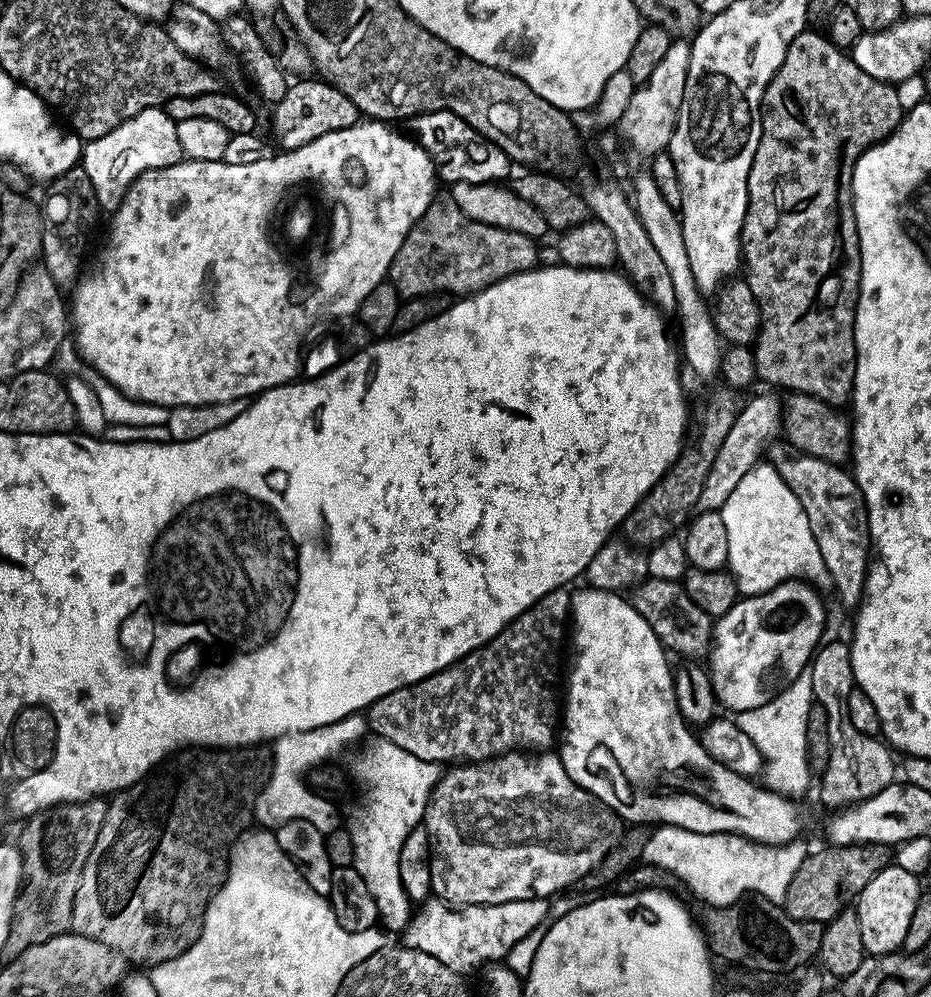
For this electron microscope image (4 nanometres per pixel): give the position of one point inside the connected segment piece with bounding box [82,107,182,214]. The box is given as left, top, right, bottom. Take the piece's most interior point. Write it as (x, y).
(149, 140)

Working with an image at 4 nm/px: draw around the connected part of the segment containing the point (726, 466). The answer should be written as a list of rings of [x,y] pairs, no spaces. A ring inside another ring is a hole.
[[[760,392],[753,400],[743,401],[736,415],[736,421],[730,432],[721,436],[715,445],[716,453],[711,453],[711,464],[705,481],[702,482],[701,493],[698,494],[695,507],[704,512],[715,513],[730,498],[734,486],[746,476],[755,464],[761,463],[763,440],[772,440],[782,428],[782,400],[778,395],[771,396],[768,392]]]

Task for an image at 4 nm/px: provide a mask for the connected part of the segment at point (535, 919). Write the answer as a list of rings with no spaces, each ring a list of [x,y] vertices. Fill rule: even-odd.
[[[429,898],[413,911],[412,920],[402,933],[402,944],[406,948],[422,950],[422,954],[430,954],[430,958],[438,958],[438,962],[458,973],[468,974],[471,968],[479,969],[489,962],[503,961],[514,942],[522,942],[526,934],[537,931],[549,919],[548,904],[547,899],[541,898],[449,906],[439,898]]]

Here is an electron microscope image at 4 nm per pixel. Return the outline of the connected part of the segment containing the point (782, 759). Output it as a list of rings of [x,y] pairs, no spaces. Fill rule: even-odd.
[[[803,674],[791,684],[786,685],[770,702],[766,702],[766,706],[758,706],[754,710],[739,713],[738,723],[741,730],[750,736],[750,741],[757,747],[766,761],[762,769],[763,783],[772,791],[779,792],[781,796],[800,798],[800,795],[808,788],[810,769],[807,762],[806,724],[807,715],[810,713],[813,703],[811,678],[808,674]]]

